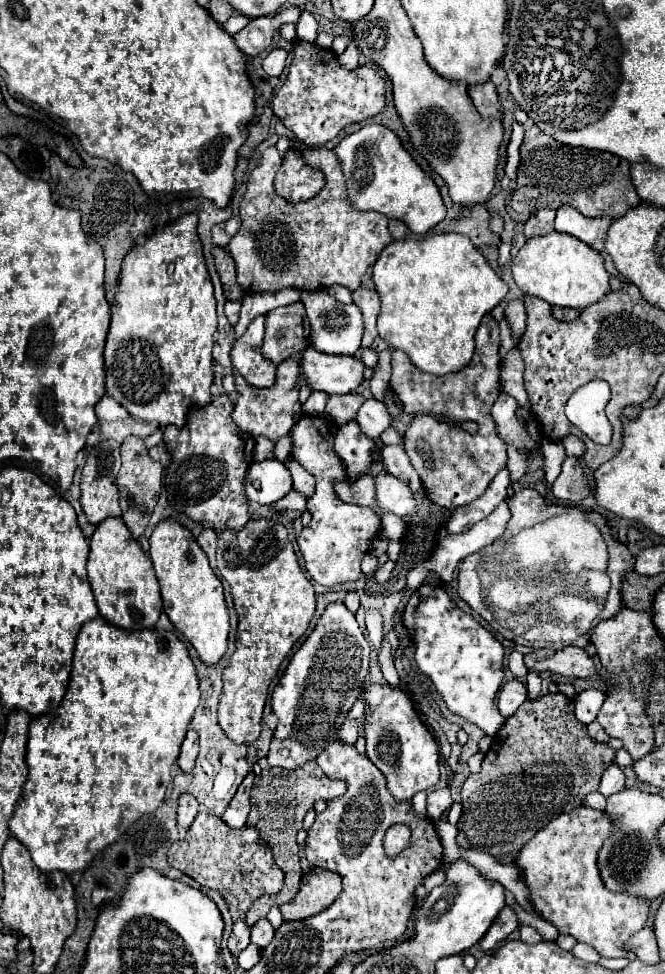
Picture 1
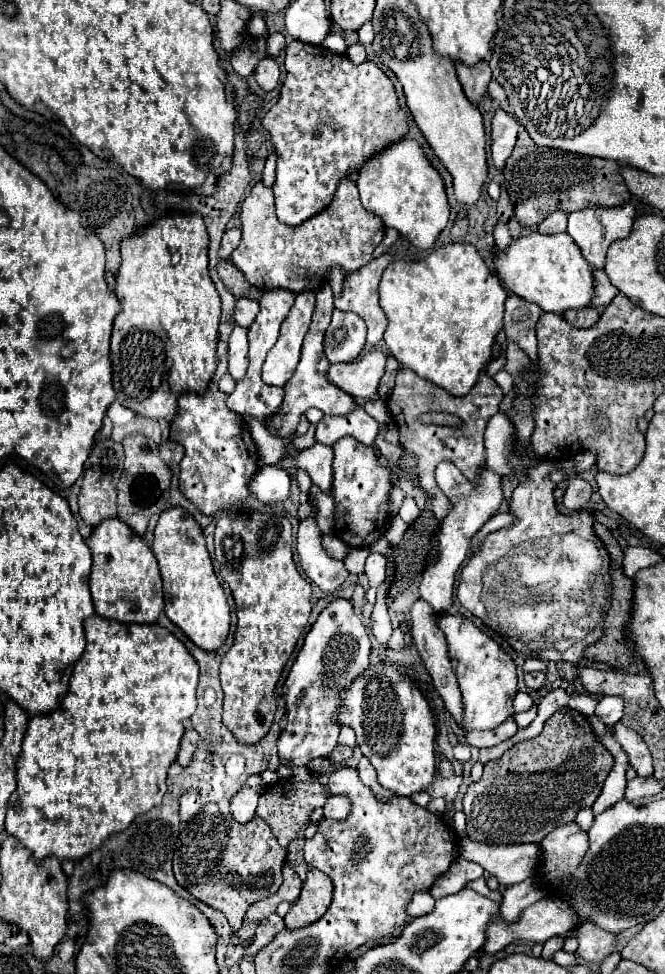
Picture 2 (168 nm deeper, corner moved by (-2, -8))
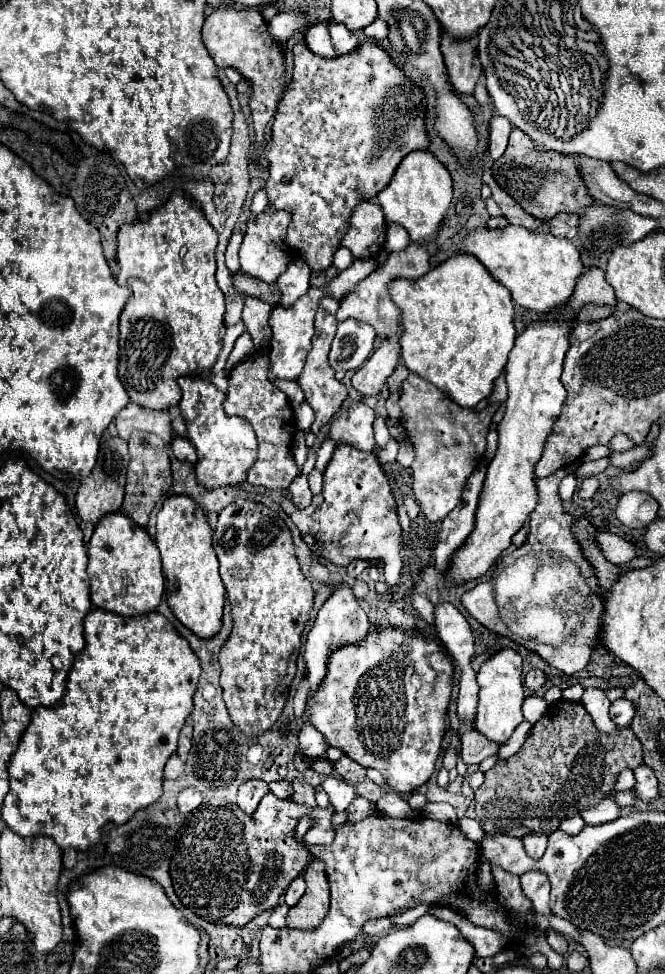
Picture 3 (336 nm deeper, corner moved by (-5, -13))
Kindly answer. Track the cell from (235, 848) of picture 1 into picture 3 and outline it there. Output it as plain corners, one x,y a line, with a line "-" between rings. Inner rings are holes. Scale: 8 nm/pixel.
274,793
262,797
252,817
242,813
236,803
204,801
200,809
184,817
184,823
176,833
176,847
170,861
172,885
182,905
210,923
226,923
236,927
244,927
260,913
274,909
290,881
304,869
304,857
308,859
308,851
292,835
298,817
306,813
312,813
312,807
290,799
278,799

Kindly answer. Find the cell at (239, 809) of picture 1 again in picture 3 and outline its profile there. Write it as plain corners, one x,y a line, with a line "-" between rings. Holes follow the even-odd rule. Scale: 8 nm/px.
256,779
246,781
246,783
240,785
240,789
238,789
238,807
240,807
244,813
252,815
252,813
256,811
256,807
258,807
260,799
262,799
268,791
270,791
270,789
268,789
268,783
266,783
266,781
256,781

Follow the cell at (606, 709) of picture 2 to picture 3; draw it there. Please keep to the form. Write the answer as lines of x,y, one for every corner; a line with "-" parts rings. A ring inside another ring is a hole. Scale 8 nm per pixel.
618,699
610,705
610,719
618,727
628,727
634,719
634,707
628,699

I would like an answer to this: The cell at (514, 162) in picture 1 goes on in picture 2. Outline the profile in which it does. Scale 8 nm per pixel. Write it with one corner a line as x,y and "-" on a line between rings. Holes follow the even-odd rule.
501,108
495,112
491,138
493,138
493,144
491,144
493,164
497,170
501,170
505,168
505,160
509,160
517,142
517,122

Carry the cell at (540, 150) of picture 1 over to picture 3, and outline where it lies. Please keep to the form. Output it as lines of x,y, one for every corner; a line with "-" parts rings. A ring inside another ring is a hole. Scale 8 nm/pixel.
516,127
510,133
508,149
498,161
494,161
492,175
498,185
522,205
524,211
532,213
538,219
548,221
560,211
576,213
594,203
594,199
588,195
588,189
584,187
584,181
580,181
580,173
572,157
554,151
540,153
538,149
534,149
532,139
526,133
520,133
520,129

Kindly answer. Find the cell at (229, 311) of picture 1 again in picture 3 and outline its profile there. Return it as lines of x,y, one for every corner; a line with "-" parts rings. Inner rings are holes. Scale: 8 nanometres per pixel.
246,297
242,321
246,325
246,331
252,335
256,349
264,349
264,345
270,343
270,341
264,341
264,337
268,337
268,339
272,337
270,325
268,325
270,311
272,311
272,307
266,301
260,301
256,297

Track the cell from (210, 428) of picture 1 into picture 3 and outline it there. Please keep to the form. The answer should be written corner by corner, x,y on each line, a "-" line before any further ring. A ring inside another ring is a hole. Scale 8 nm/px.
184,375
178,379
178,385
182,389
182,399
178,407
188,427
188,439
198,451
198,463
196,463
198,481
208,489
244,483
246,471
256,461
256,451
258,451
254,429
248,425
248,421
240,417
224,415
224,409
222,409
224,393
206,377

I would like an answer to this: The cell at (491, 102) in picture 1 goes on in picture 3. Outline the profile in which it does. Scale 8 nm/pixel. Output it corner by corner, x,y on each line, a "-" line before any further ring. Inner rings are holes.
442,33
440,49
444,55
444,65
448,71
448,79
458,93
472,95
476,79
482,75
476,45
476,37
470,37
468,41
452,41
452,37

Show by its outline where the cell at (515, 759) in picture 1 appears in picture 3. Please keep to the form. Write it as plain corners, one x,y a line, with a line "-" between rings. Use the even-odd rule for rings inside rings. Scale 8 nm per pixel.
560,699
558,705
552,705
546,715
542,715
542,719
532,725
532,731
522,749
510,761
496,763
486,773
484,783
474,791
474,807
484,833
506,833
512,837
524,837
528,833
552,833
558,829
564,817
594,807
614,789
616,777
622,769
636,769
644,763
640,741
628,729
630,727
620,727
610,735
602,733
596,729
582,703

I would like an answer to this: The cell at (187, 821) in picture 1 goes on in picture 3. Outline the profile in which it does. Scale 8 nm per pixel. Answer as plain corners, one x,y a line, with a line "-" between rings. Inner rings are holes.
186,787
180,795
178,795
178,809
180,813
190,813
194,811
198,805
202,803
202,795
196,787

